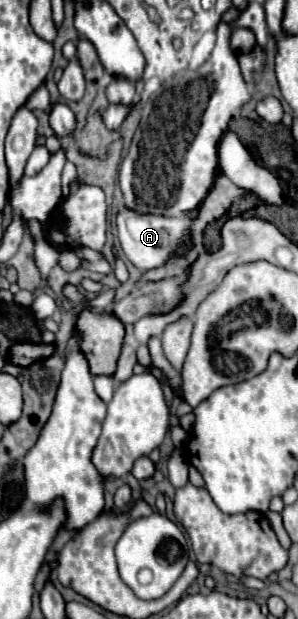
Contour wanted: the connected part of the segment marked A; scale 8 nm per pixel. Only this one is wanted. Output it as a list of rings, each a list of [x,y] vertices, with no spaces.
[[[122,207],[116,215],[116,227],[118,227],[118,239],[122,245],[122,251],[130,263],[134,263],[140,271],[148,271],[154,267],[160,267],[166,263],[172,251],[180,249],[182,241],[186,243],[188,237],[188,219],[178,217],[158,217],[150,213],[134,213],[132,209]]]

